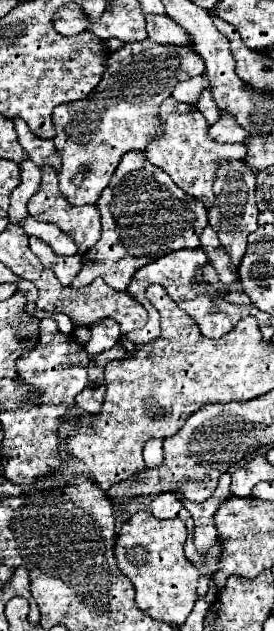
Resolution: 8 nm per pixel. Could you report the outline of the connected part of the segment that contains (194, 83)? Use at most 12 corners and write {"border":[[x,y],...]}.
{"border":[[207,76],[179,82],[173,90],[177,102],[195,104],[209,88]]}

